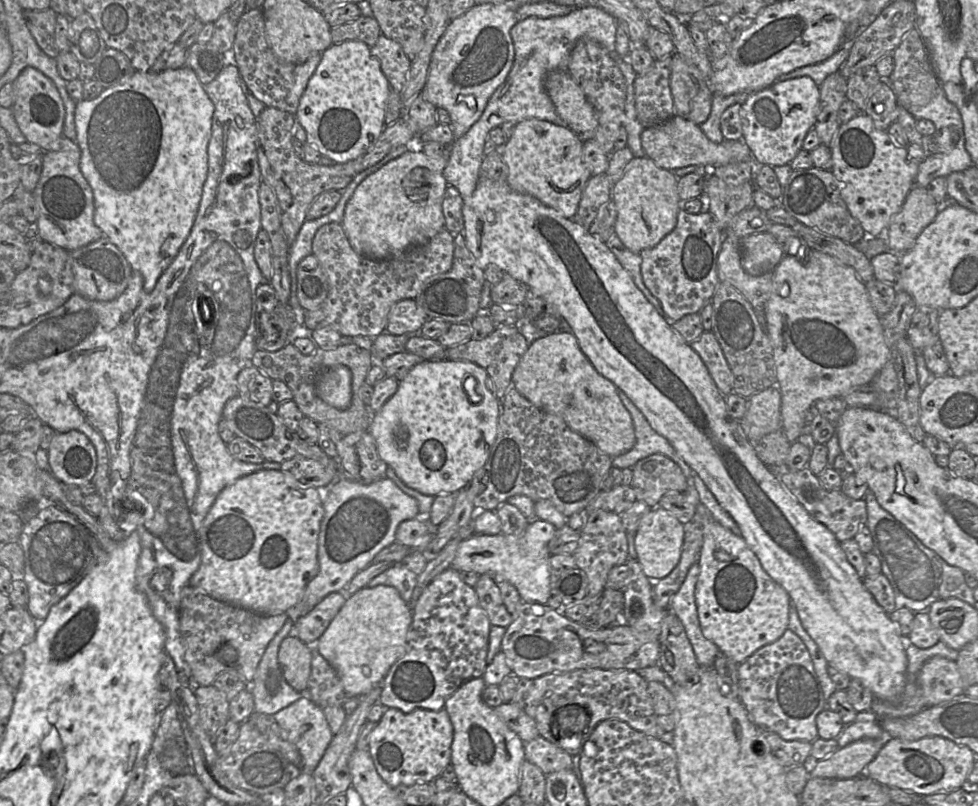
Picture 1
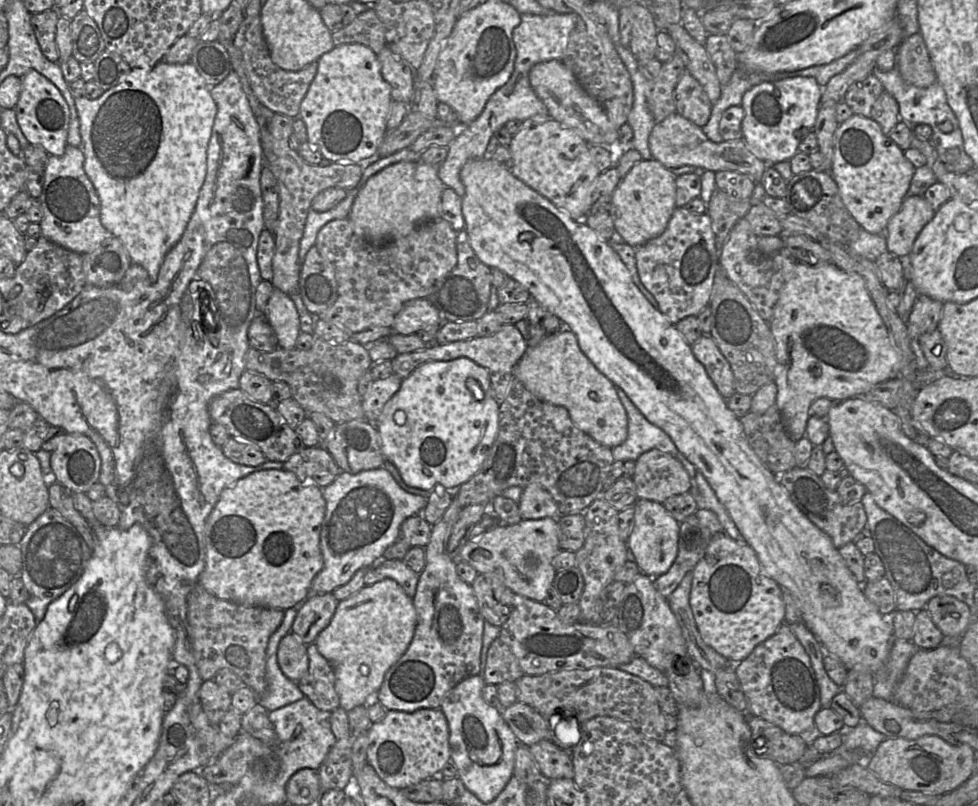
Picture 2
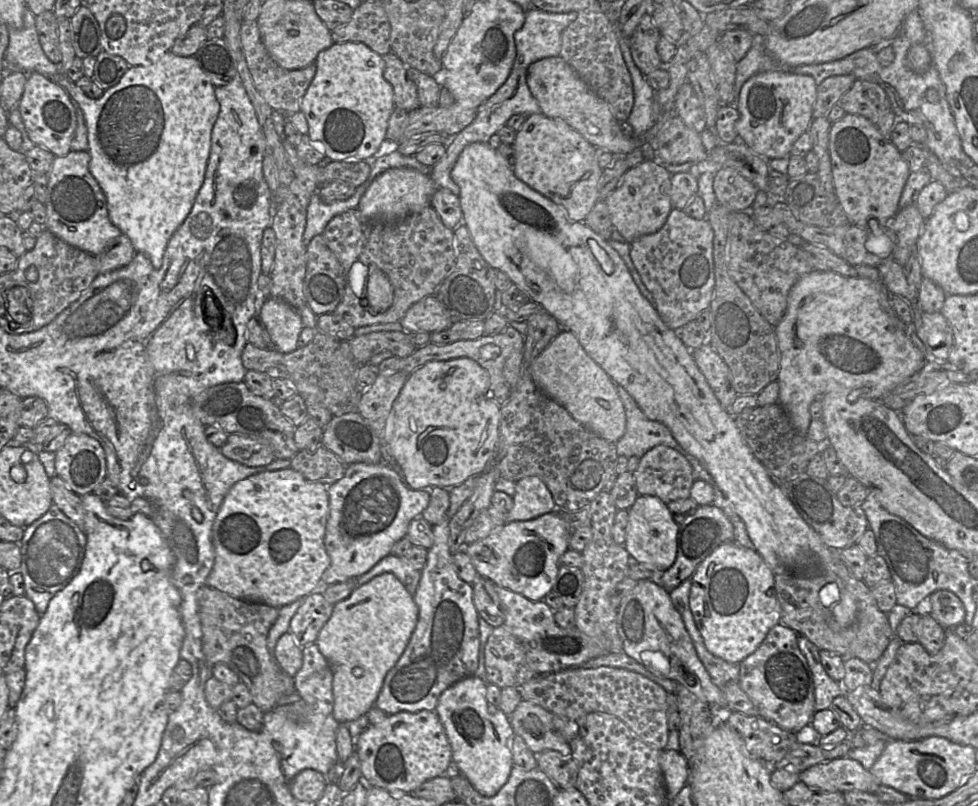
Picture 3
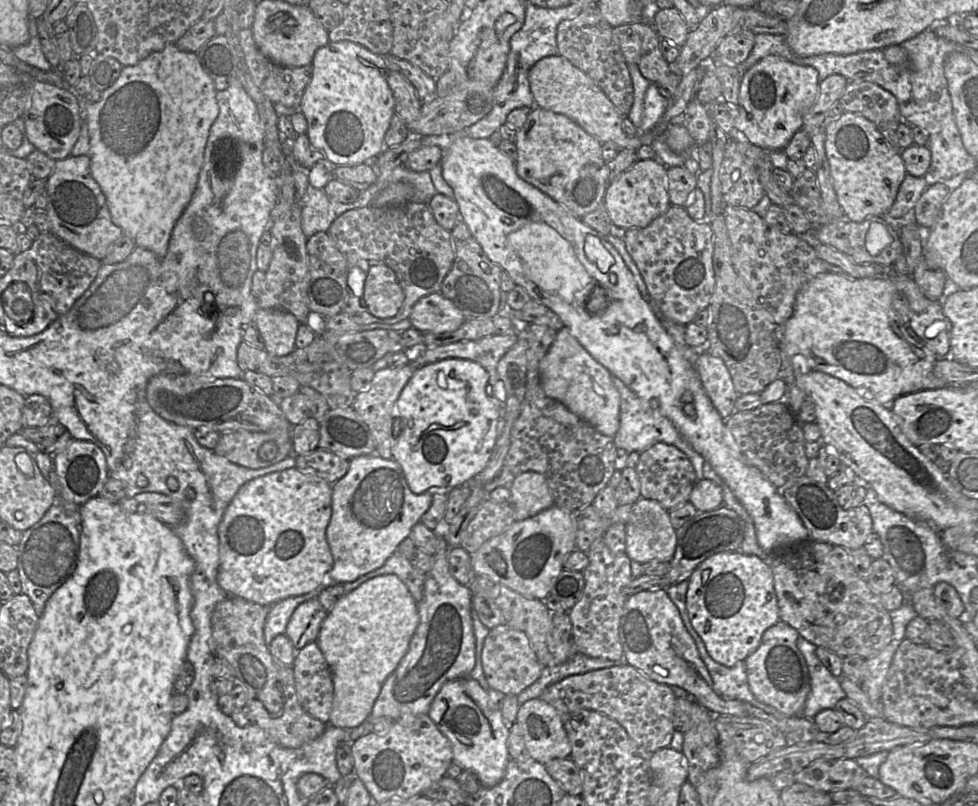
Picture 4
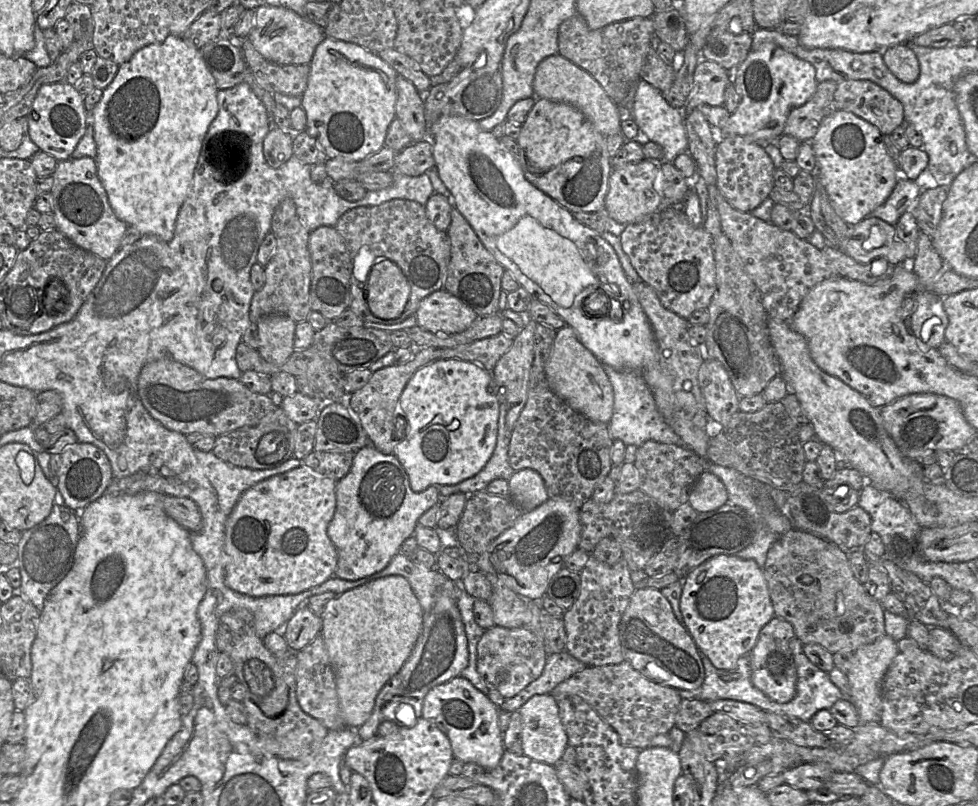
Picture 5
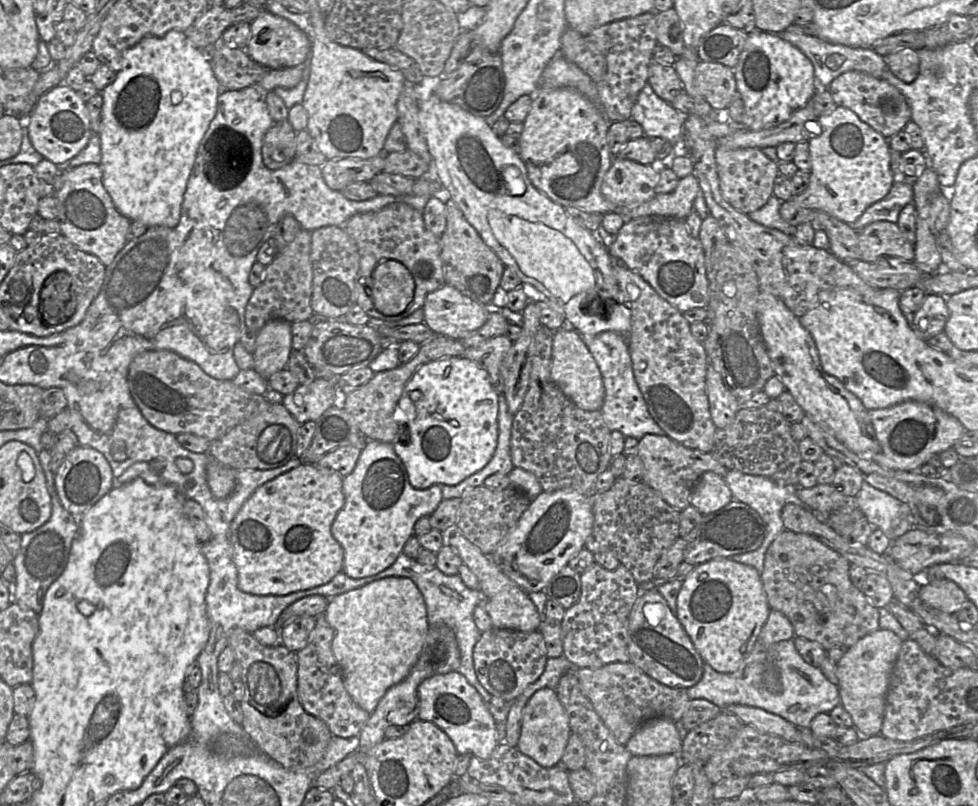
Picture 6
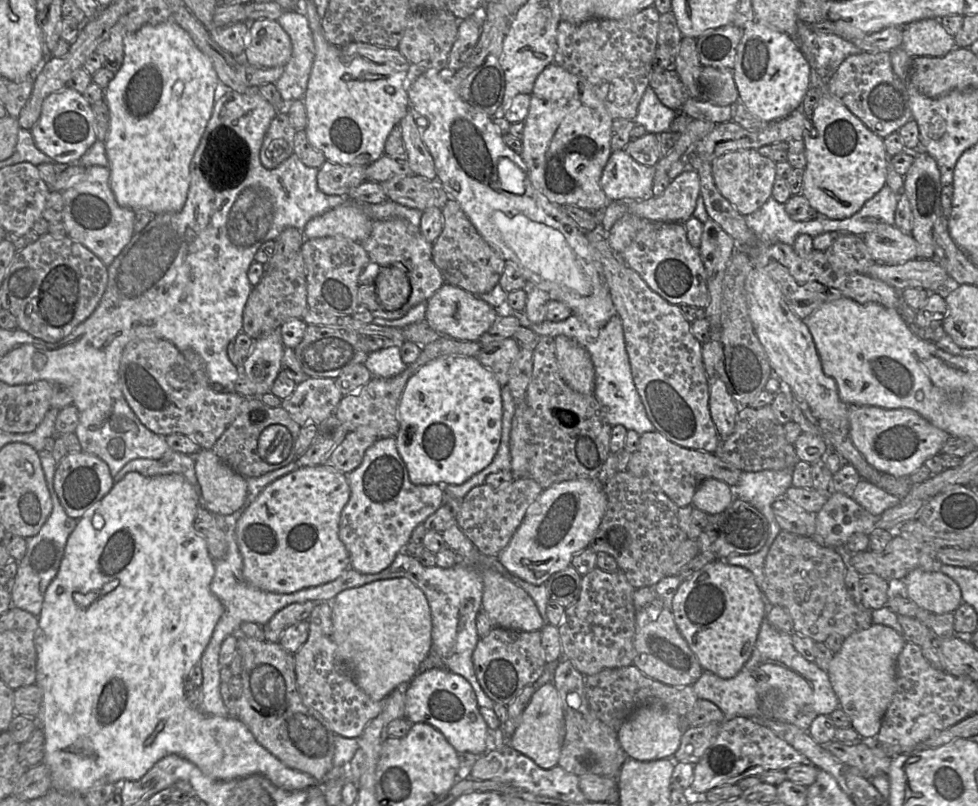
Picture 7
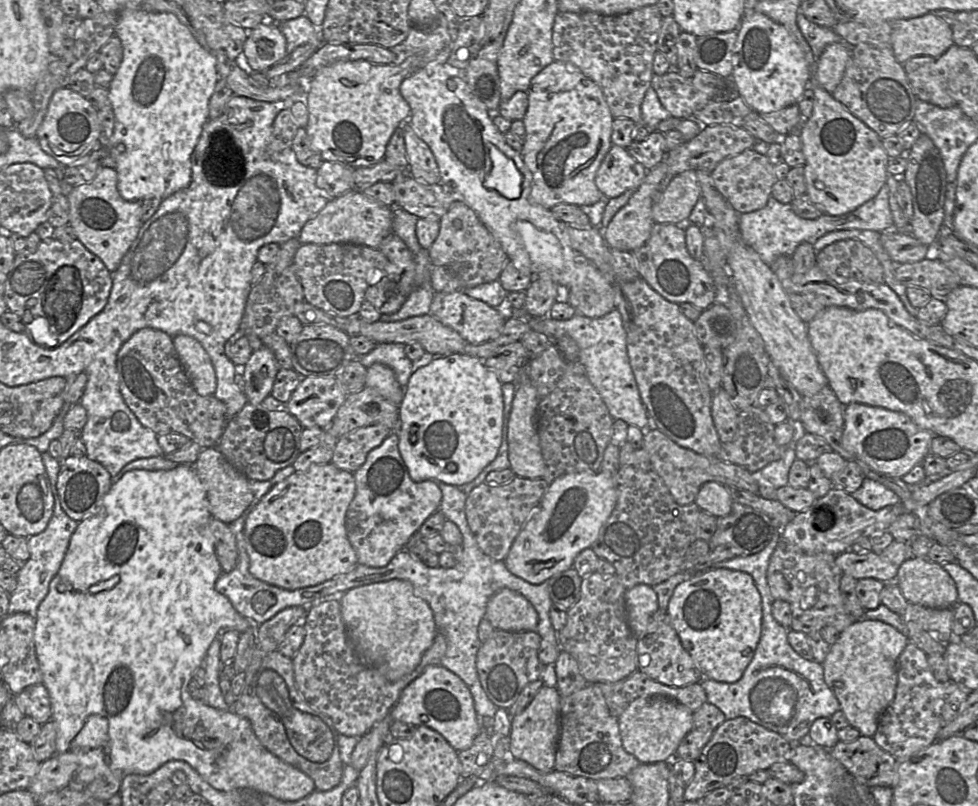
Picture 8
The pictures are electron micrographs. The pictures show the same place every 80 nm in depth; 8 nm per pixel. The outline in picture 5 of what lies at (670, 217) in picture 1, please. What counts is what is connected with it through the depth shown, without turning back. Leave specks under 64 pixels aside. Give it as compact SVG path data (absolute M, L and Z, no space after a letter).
M644 159L612 170L605 196L605 209L610 218L627 225L640 221L660 209L663 201L660 163Z

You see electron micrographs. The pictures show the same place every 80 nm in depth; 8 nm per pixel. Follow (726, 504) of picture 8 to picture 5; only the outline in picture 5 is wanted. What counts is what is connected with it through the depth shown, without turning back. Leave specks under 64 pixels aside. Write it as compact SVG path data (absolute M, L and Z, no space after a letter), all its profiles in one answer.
M704 471L700 475L688 498L688 504L698 513L714 511L727 502L728 493L724 484L709 471Z

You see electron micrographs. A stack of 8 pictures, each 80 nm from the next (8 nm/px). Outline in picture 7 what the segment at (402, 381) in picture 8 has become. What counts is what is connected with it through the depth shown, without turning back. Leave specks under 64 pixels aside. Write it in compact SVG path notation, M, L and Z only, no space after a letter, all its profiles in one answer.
M401 344L384 347L369 353L364 365L373 377L382 378L397 376L408 366L401 358Z

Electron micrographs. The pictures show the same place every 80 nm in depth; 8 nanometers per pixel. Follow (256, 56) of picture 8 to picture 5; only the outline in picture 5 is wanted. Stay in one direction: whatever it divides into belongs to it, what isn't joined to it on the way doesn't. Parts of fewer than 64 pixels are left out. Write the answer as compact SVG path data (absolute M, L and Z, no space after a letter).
M264 4L255 10L254 27L248 39L266 60L279 65L300 65L311 62L316 47L323 41L325 36L324 29L305 16L299 15L285 7Z

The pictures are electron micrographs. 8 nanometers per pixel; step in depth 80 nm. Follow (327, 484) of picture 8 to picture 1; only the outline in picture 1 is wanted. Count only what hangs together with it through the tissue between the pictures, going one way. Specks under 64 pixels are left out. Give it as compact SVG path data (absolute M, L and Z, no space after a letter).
M263 469L240 477L219 492L201 524L199 529L201 562L197 570L190 577L188 585L203 591L218 601L238 606L261 615L290 613L292 608L302 598L307 584L319 572L318 537L323 516L324 507L318 489L301 484L289 472L276 469Z

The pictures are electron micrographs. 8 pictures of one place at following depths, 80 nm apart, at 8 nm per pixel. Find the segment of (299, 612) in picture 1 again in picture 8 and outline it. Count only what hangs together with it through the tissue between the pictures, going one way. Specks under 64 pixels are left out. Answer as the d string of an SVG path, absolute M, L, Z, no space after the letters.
M397 431L391 434L382 444L371 450L365 463L354 472L356 494L350 503L345 519L347 537L357 555L357 564L380 568L386 566L402 550L410 537L433 513L439 510L442 493L434 480L415 482L411 479L408 468L399 452Z

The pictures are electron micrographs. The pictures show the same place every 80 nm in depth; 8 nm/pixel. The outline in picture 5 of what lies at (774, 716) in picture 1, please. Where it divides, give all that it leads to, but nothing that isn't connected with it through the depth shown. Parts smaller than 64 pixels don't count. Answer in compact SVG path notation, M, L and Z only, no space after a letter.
M775 616L762 628L755 647L749 653L753 685L778 703L787 703L796 694L797 669L789 647L795 637L793 626Z

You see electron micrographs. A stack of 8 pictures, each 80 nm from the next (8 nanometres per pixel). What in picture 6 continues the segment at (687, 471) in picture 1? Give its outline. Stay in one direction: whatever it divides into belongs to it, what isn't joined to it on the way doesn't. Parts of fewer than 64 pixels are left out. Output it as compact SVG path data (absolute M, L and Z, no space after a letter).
M614 331L581 336L602 375L605 396L600 411L610 431L619 431L625 437L632 437L638 441L646 434L665 435L664 431L651 417L644 397L635 380L627 338Z

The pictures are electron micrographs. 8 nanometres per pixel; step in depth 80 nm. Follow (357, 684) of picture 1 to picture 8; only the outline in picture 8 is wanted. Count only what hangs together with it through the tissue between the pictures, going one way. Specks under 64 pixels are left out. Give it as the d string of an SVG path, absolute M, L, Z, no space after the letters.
M393 579L353 588L341 594L338 600L342 620L355 653L364 664L375 668L389 681L397 681L413 672L436 636L433 611L428 603L416 594L408 581Z

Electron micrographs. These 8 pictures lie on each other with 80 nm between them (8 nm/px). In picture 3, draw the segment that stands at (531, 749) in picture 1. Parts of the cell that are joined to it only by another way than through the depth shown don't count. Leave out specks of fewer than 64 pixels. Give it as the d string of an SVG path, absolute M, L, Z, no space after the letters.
M545 750L536 753L537 767L546 774L558 789L576 788L578 777L578 765L576 761L569 755L564 756L558 751Z

